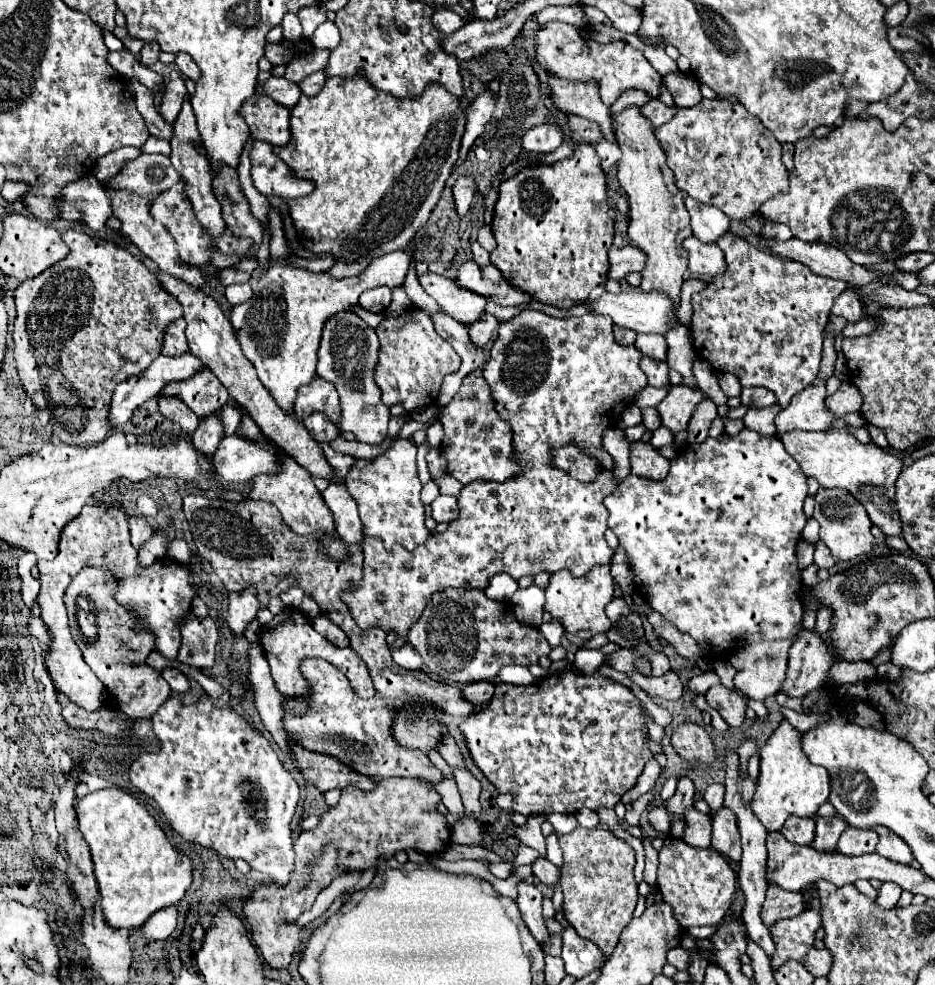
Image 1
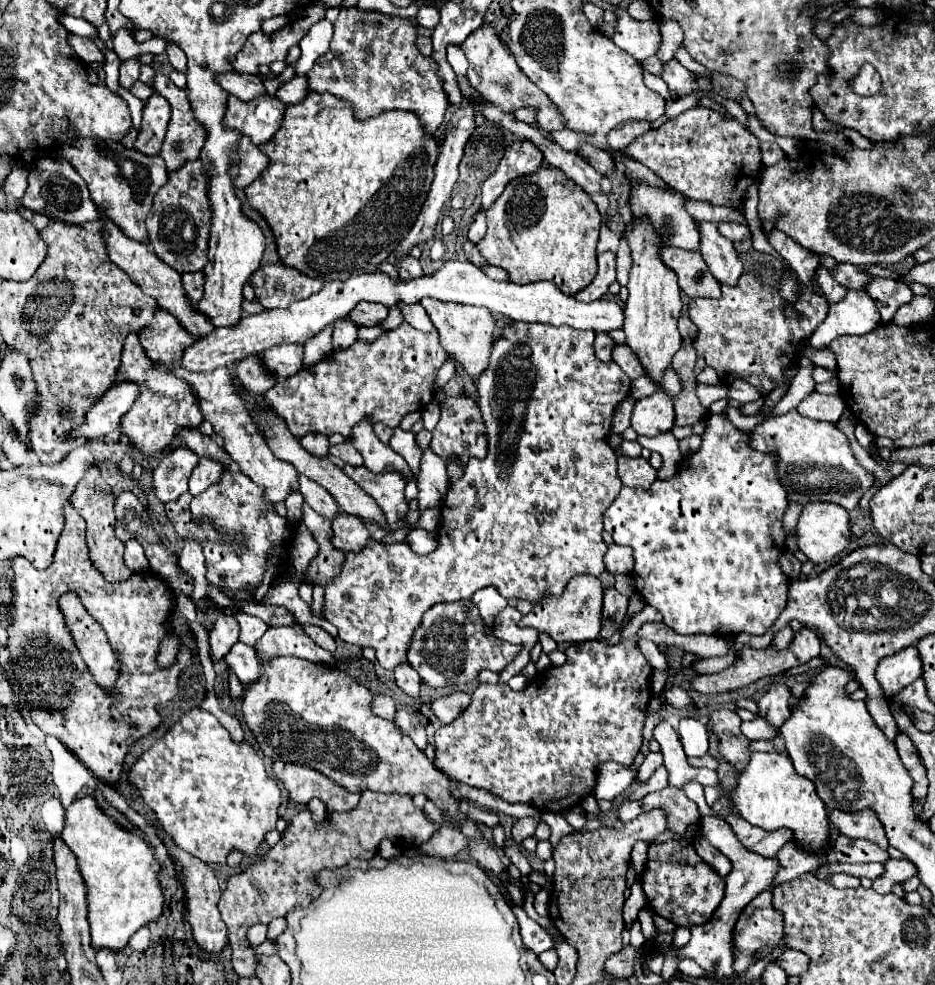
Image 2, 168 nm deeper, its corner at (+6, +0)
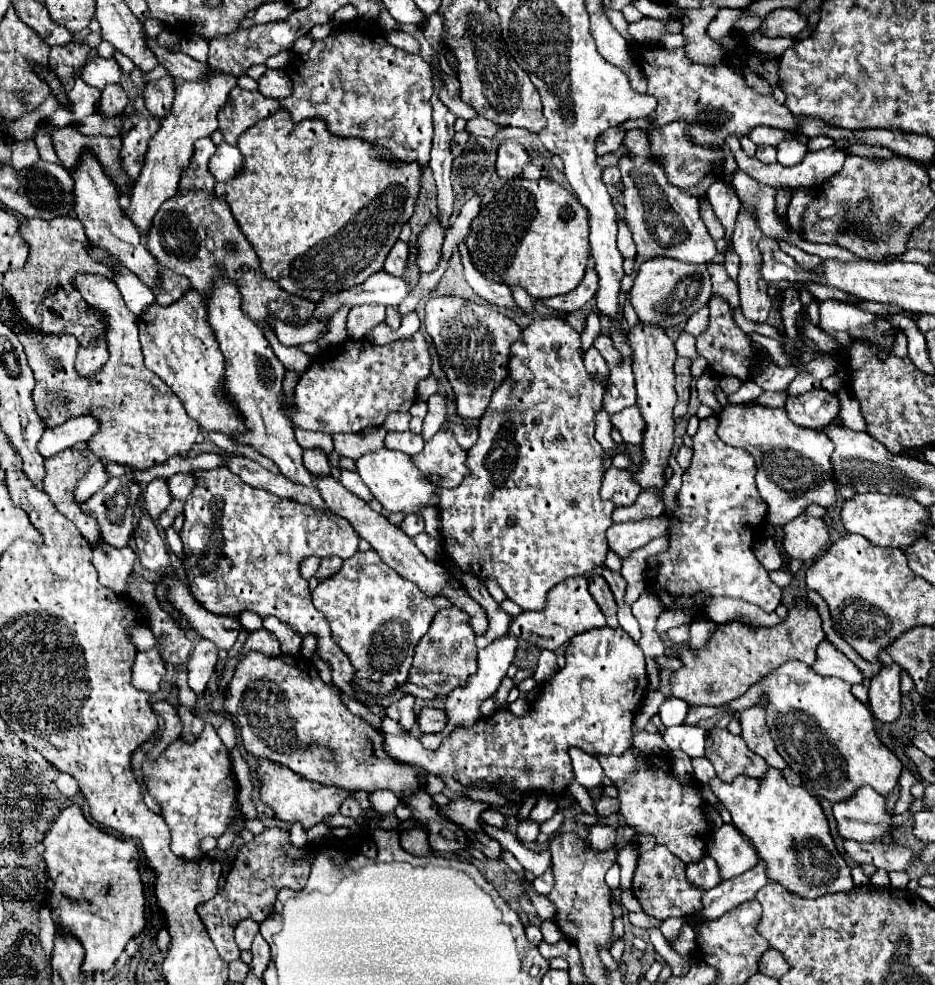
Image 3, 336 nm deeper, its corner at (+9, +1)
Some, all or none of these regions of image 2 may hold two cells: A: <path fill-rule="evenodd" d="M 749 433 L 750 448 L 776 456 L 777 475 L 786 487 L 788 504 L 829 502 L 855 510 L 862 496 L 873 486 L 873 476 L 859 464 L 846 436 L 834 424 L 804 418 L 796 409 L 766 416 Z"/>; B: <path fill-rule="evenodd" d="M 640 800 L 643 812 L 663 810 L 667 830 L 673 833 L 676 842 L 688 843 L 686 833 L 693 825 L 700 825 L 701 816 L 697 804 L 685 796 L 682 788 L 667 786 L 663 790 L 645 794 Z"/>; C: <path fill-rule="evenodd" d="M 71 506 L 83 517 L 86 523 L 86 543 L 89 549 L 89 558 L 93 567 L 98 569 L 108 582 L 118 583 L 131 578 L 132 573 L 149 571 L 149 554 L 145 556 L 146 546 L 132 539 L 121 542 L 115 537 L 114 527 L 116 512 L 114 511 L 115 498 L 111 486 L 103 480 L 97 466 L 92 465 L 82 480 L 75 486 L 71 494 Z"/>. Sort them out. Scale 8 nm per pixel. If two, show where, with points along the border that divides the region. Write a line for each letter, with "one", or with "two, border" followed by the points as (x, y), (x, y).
A: one
B: one
C: two, border (124, 542), (121, 554), (122, 560), (133, 571)

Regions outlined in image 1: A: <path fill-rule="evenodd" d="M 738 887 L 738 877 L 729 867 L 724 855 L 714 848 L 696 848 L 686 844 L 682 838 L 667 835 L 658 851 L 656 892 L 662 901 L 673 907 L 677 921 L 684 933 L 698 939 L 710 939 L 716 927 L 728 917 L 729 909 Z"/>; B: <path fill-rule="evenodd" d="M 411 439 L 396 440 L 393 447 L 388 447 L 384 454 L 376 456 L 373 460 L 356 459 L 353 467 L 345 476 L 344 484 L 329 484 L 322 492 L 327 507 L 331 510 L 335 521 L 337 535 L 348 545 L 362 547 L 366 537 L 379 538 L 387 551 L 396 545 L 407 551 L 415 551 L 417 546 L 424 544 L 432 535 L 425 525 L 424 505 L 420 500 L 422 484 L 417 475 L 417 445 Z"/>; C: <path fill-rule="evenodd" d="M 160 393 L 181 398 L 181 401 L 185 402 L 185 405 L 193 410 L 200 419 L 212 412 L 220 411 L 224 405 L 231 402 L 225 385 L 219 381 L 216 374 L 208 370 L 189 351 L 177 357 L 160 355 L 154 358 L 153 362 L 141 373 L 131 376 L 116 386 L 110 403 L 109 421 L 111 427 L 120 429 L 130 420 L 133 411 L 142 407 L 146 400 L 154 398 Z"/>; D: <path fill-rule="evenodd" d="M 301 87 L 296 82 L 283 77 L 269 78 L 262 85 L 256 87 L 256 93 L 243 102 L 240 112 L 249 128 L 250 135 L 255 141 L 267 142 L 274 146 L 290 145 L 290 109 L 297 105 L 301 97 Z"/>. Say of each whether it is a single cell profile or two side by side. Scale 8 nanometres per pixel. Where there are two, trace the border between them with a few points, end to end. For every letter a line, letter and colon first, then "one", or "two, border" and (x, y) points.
A: two, border (716, 926), (692, 926), (684, 929)
B: two, border (344, 483), (345, 488), (356, 504), (358, 516), (366, 536)
C: two, border (205, 368), (185, 379), (170, 381), (162, 389), (162, 392)
D: two, border (256, 93), (262, 92), (289, 109)

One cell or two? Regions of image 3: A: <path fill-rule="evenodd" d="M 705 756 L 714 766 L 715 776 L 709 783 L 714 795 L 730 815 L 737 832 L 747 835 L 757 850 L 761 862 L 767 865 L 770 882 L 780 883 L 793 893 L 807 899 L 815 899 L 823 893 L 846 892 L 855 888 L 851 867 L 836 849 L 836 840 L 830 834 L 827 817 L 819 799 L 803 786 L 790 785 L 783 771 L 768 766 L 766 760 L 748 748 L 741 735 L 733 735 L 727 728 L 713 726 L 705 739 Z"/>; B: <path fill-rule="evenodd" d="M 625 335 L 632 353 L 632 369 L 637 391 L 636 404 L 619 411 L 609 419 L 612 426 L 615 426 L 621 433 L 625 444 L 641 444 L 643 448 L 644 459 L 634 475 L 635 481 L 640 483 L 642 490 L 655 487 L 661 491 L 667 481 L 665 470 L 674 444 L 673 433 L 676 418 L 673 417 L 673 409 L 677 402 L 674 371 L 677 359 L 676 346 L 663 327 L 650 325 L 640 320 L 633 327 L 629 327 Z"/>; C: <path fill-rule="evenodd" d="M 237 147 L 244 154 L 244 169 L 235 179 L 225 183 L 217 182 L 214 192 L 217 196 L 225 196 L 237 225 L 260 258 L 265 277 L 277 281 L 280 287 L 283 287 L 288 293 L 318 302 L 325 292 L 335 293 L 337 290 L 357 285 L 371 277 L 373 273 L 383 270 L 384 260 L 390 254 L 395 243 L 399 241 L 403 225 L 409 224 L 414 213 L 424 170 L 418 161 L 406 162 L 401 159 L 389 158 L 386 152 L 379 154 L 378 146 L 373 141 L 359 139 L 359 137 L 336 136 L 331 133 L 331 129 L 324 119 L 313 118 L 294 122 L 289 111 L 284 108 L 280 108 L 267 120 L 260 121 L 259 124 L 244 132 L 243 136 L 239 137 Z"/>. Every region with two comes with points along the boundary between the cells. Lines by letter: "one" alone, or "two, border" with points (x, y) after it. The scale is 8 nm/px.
A: two, border (769, 766), (761, 776), (756, 777), (738, 774), (730, 781), (726, 781), (715, 776)
B: two, border (637, 404), (645, 423), (641, 443)
C: one

